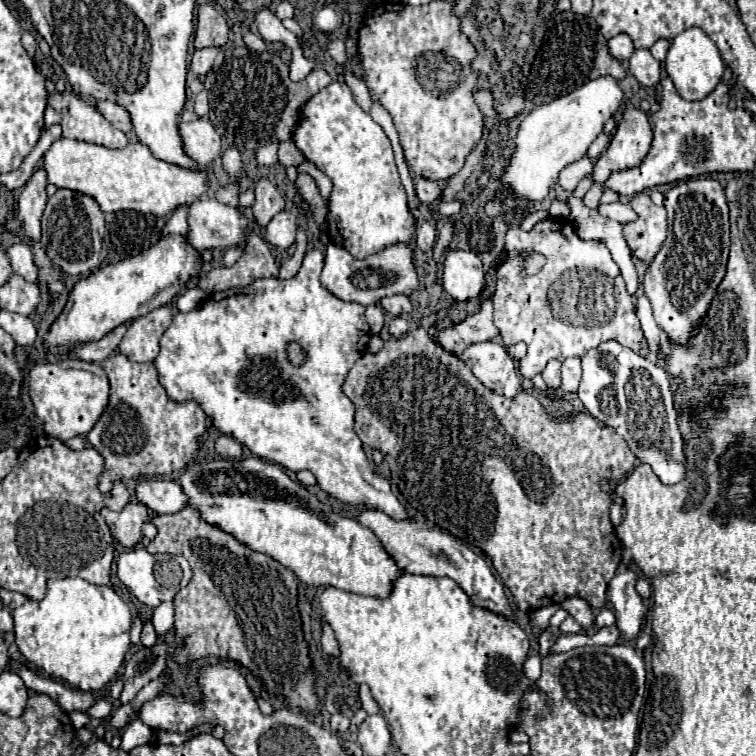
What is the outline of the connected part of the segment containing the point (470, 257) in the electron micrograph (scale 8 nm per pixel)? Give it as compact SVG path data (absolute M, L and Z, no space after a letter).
M452 250L444 262L444 290L456 302L468 302L486 288L482 260L470 250Z

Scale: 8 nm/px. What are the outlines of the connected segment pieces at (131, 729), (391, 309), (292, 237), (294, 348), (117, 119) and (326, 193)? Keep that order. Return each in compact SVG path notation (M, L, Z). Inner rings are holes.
M134 718L134 720L130 720L130 722L126 724L126 728L124 728L120 750L130 752L132 748L142 746L142 744L148 744L150 740L152 740L152 730L150 730L140 718Z
M390 296L390 298L380 300L380 304L390 316L410 316L412 314L412 302L406 296Z
M282 210L266 226L266 238L278 248L290 248L296 242L296 230L296 214L292 210Z
M291 343L288 345L287 356L289 361L295 366L302 365L305 359L302 348L296 343Z
M96 102L96 108L100 108L100 112L104 112L104 118L114 128L120 128L126 134L132 132L132 118L120 104L116 104L116 102Z
M304 162L298 170L304 170L304 172L308 172L314 180L316 180L316 184L318 184L318 190L320 190L320 194L328 200L330 198L330 194L332 194L332 182L330 182L330 178L326 176L326 174L322 174L320 170L316 170L310 162Z

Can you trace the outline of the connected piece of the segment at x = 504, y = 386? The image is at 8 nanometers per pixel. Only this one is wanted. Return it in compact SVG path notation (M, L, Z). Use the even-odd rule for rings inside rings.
M496 342L470 344L464 352L456 354L474 376L490 390L512 398L520 390L520 374L506 348Z

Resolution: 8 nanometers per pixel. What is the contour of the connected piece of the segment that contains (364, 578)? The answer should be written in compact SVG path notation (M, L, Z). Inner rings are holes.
M216 456L214 462L192 460L192 464L188 464L180 476L180 486L184 488L186 496L190 496L190 504L200 508L200 514L206 522L218 524L224 532L232 534L252 550L264 552L280 564L288 566L306 586L334 586L352 594L388 598L394 582L402 572L398 562L386 552L370 528L362 526L358 520L332 512L328 504L322 504L300 482L290 480L276 464L262 462L260 458L224 460Z

